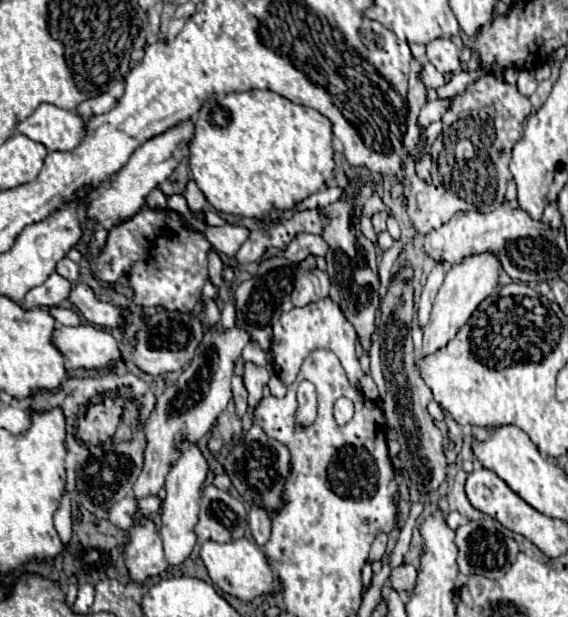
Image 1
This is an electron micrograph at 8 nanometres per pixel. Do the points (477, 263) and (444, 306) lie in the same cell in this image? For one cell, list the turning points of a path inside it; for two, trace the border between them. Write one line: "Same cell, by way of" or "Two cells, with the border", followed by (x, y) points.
Same cell, by way of (469, 288)

